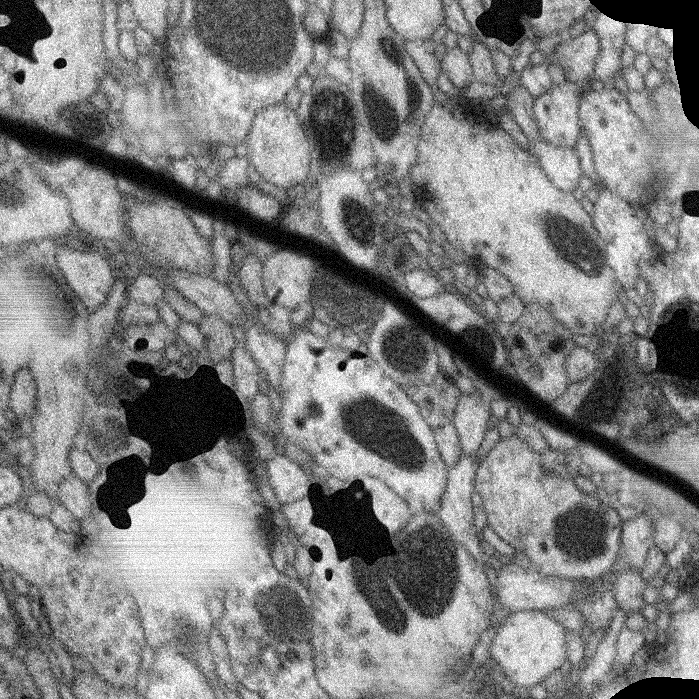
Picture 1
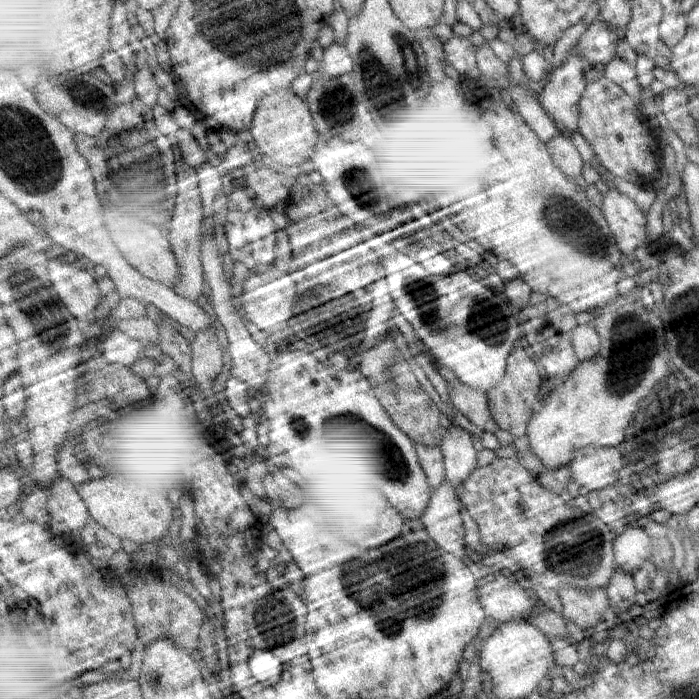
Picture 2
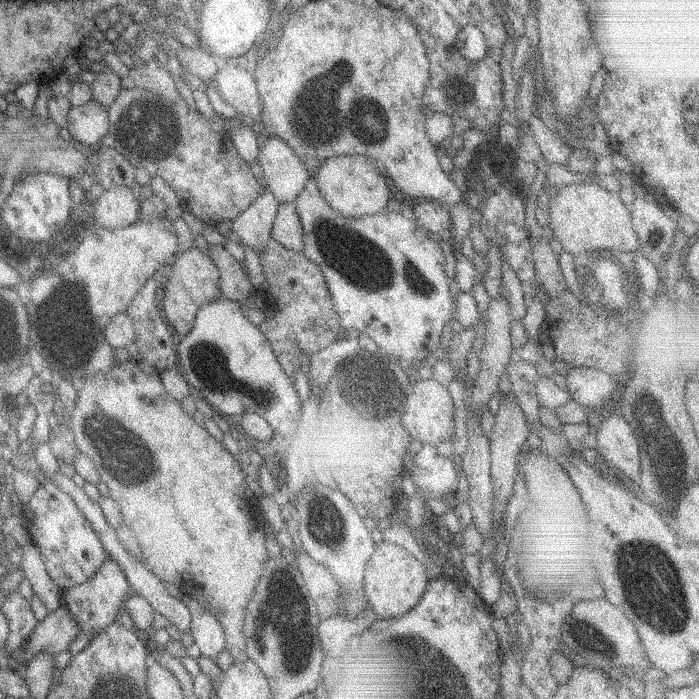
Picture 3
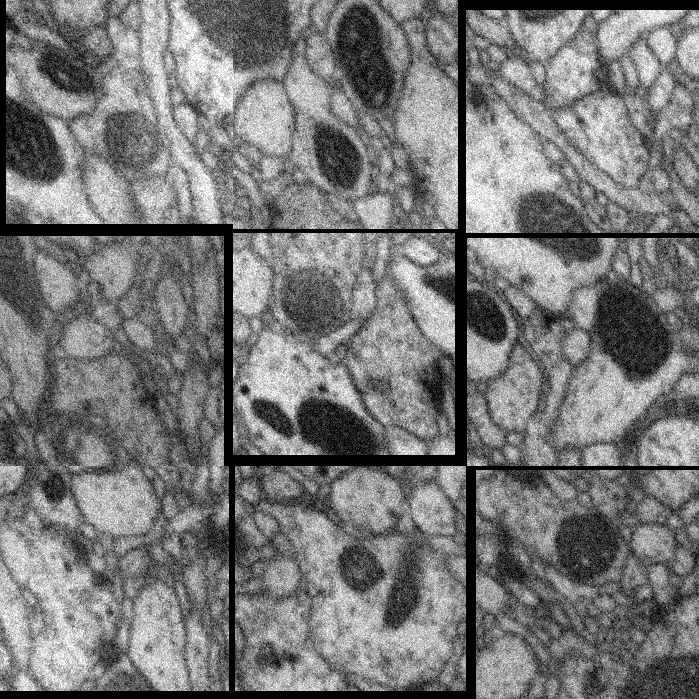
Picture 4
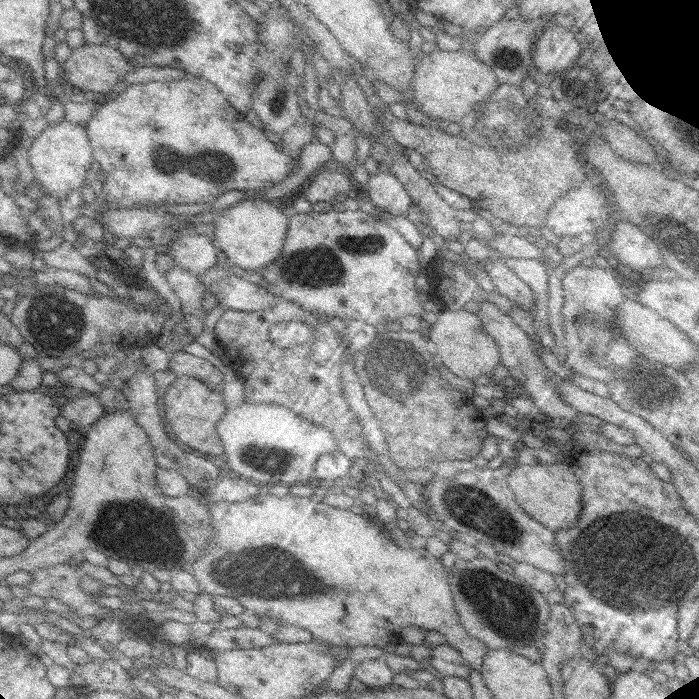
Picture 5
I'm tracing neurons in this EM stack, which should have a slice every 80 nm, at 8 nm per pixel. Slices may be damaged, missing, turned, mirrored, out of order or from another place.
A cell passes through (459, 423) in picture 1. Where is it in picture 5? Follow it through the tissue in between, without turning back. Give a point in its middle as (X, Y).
(188, 284)

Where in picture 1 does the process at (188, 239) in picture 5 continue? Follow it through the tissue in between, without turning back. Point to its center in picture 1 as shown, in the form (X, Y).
(455, 508)

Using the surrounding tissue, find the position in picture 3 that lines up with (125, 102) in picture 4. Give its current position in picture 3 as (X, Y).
(550, 613)

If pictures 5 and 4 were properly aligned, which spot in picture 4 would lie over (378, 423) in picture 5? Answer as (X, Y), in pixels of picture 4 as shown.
(356, 262)

